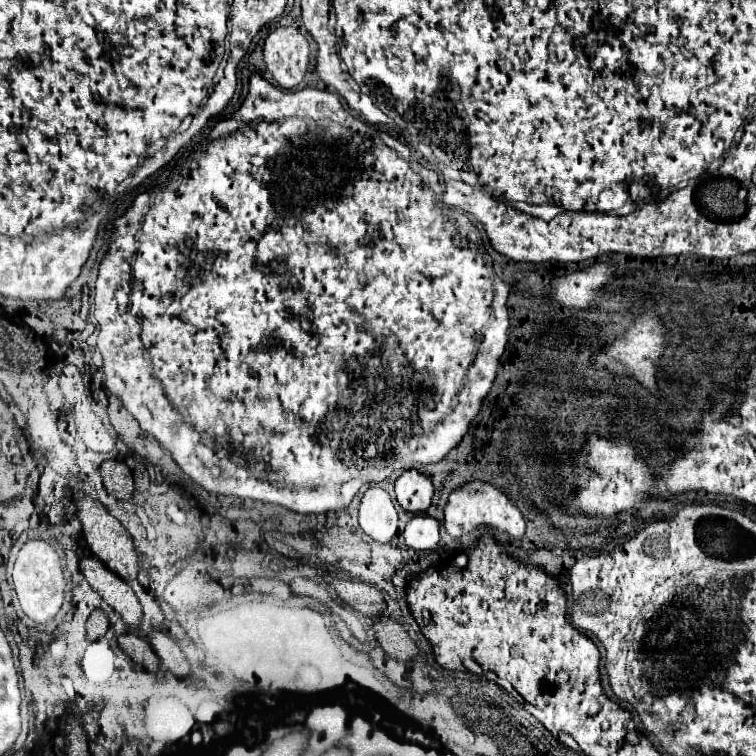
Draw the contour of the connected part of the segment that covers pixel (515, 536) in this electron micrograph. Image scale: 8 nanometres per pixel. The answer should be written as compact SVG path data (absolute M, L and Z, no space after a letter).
M469 482L449 496L449 502L445 506L445 528L453 538L461 538L461 534L469 534L477 528L505 532L511 540L521 540L525 536L525 520L521 512L499 488L485 482Z

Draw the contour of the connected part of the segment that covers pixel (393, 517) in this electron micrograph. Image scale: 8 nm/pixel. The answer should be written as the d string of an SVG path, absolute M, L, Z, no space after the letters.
M369 488L359 506L359 526L375 542L391 542L397 536L397 510L381 488Z

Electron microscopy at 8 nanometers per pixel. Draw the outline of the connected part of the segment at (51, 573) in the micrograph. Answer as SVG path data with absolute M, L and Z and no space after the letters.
M29 540L19 550L19 556L13 568L13 582L15 582L15 590L17 590L23 612L35 622L45 624L61 610L63 594L67 588L67 576L61 568L61 560L57 552L47 540Z

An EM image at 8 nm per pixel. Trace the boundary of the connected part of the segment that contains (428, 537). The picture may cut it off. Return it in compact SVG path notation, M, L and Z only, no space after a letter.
M417 514L403 530L407 546L415 550L433 550L439 544L439 520L427 514Z

